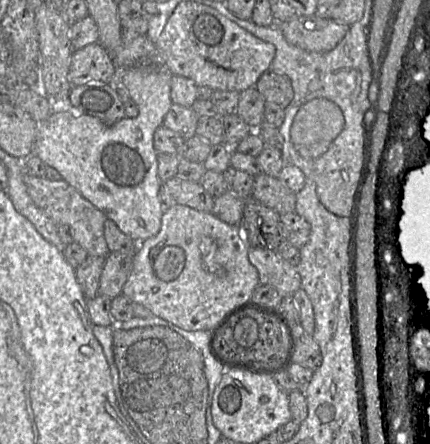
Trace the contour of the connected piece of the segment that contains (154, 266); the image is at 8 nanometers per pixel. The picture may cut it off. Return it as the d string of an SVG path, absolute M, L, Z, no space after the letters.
M186 206L165 207L160 231L140 243L140 250L134 253L133 268L122 294L184 330L207 330L230 308L251 298L260 284L258 271L249 261L248 251L249 246L239 226L228 225L211 212Z

